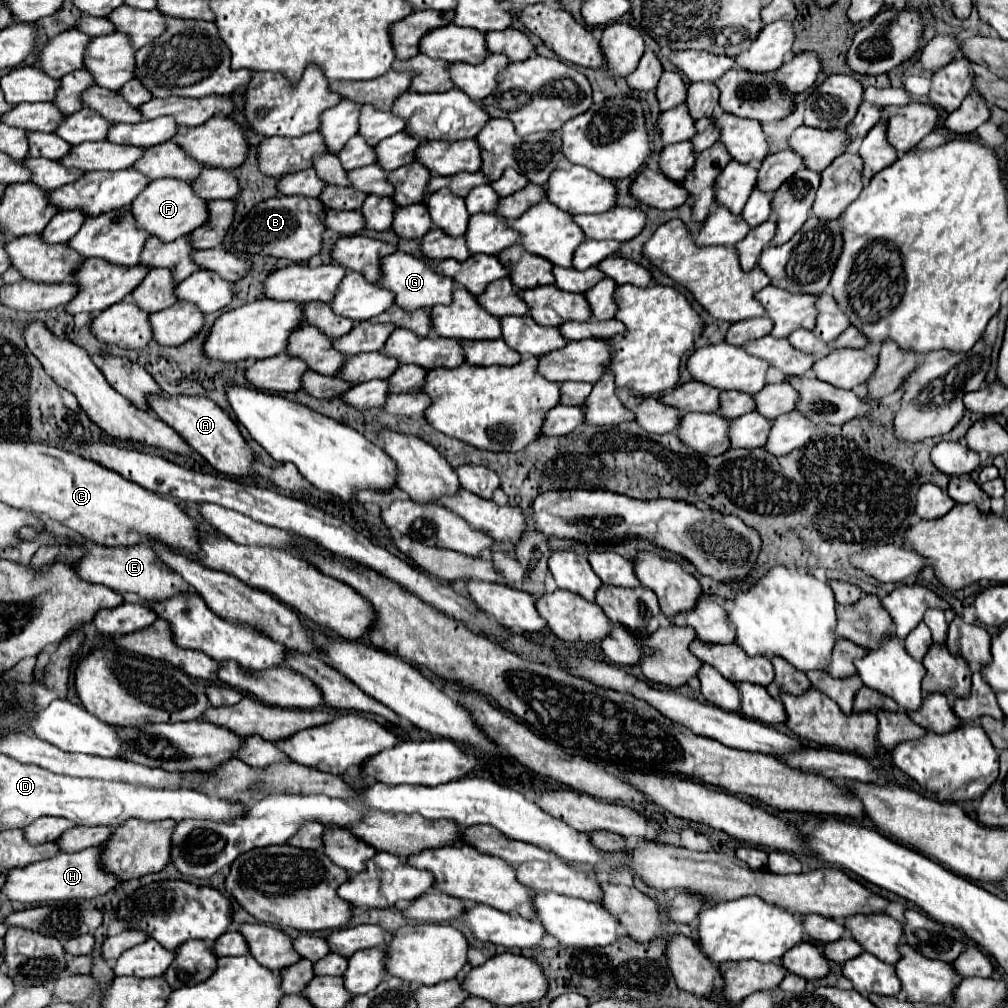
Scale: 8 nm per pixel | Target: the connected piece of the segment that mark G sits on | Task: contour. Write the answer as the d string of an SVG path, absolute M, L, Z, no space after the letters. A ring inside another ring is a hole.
M395 251L393 255L387 255L381 263L383 269L383 279L381 285L389 291L395 293L395 303L401 305L407 311L419 309L419 307L435 307L435 305L449 305L453 299L453 289L455 289L455 281L451 281L451 277L439 275L433 267L429 267L423 259L413 257L409 253L403 251Z

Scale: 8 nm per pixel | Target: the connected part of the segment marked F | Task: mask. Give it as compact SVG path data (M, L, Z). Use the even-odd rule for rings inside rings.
M155 179L131 203L131 213L141 229L157 235L163 241L175 241L195 231L195 227L203 227L203 223L207 223L207 201L195 195L191 183L183 183L181 179Z

